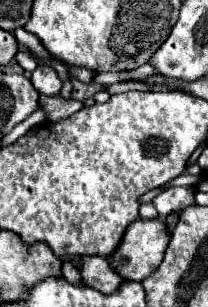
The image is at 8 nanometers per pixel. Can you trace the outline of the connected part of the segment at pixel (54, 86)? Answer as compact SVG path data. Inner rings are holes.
M40 64L32 72L32 84L40 94L46 94L46 96L54 96L62 88L62 82L60 82L56 70L52 66L46 66L46 64Z

